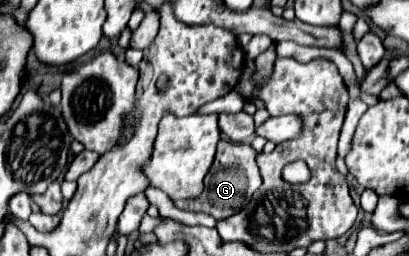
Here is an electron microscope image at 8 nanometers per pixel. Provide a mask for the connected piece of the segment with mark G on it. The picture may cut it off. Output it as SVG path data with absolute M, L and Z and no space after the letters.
M225 137L219 141L217 147L217 155L215 155L215 163L211 167L211 171L205 177L205 191L195 197L195 199L187 199L187 201L175 201L175 205L183 211L203 211L207 215L213 215L215 219L227 219L235 213L239 213L247 203L249 203L249 195L247 195L247 187L249 181L253 183L253 191L259 189L259 185L263 183L261 175L259 175L259 167L255 163L257 159L257 151L251 145L245 143L231 143Z

